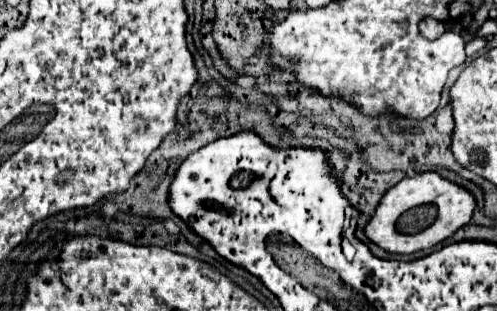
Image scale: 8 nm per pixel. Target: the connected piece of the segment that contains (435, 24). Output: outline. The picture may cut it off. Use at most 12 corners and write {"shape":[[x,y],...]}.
{"shape":[[432,17],[420,21],[420,33],[426,39],[438,39],[444,23]]}

